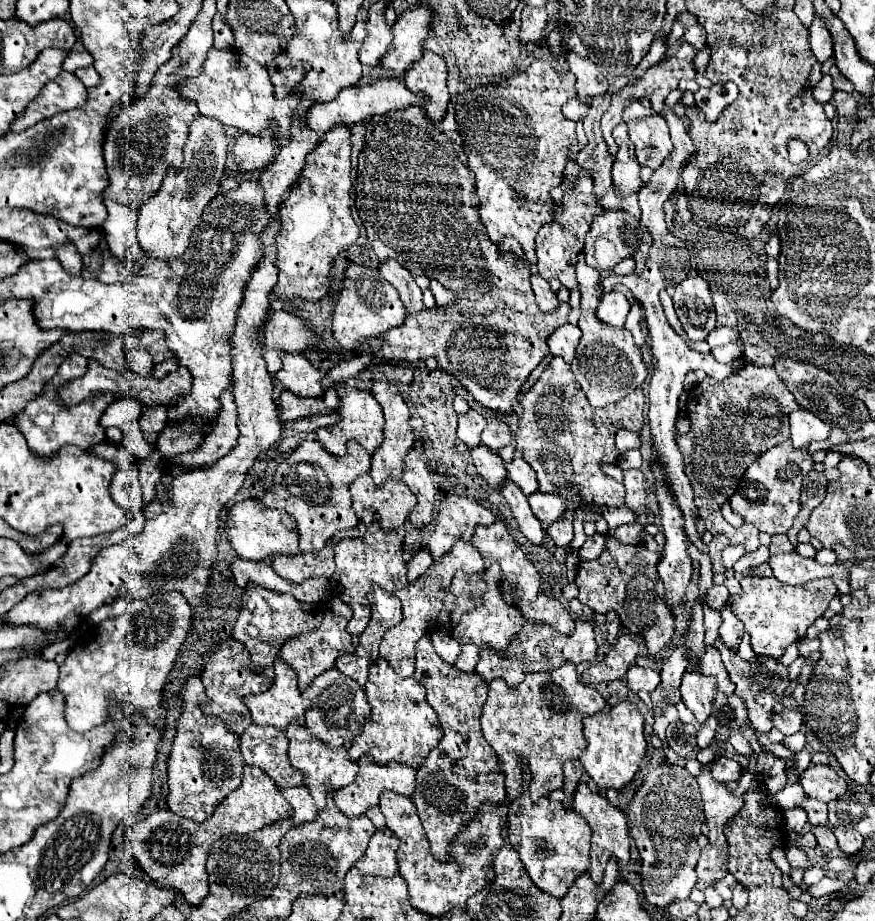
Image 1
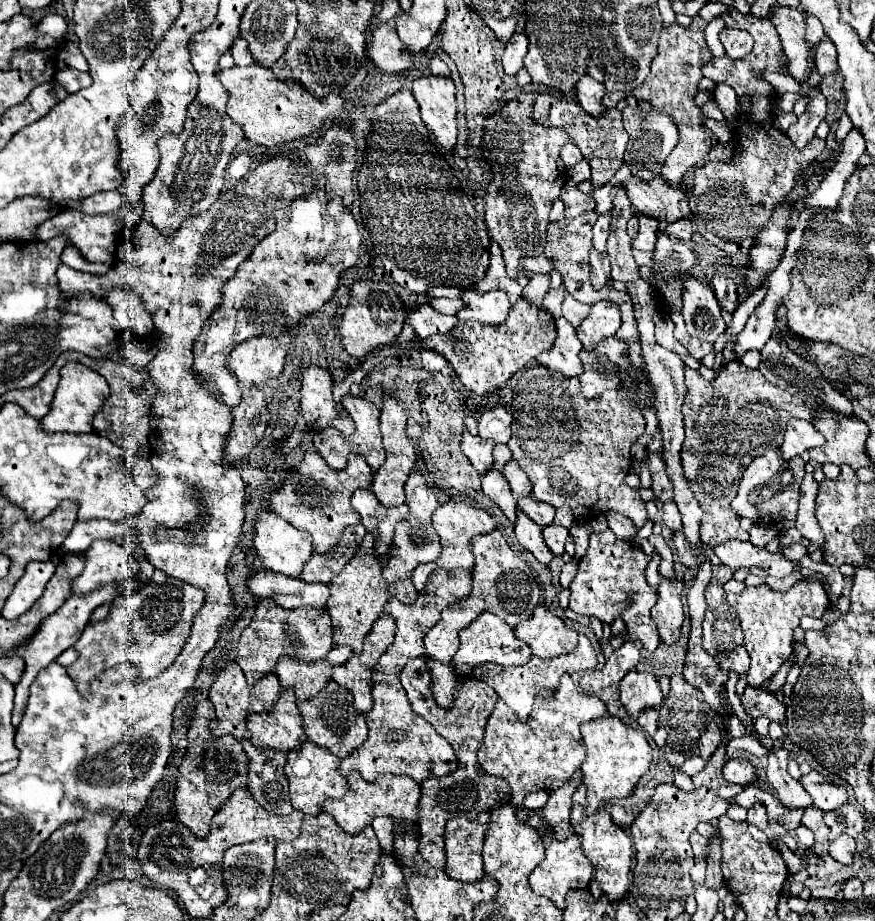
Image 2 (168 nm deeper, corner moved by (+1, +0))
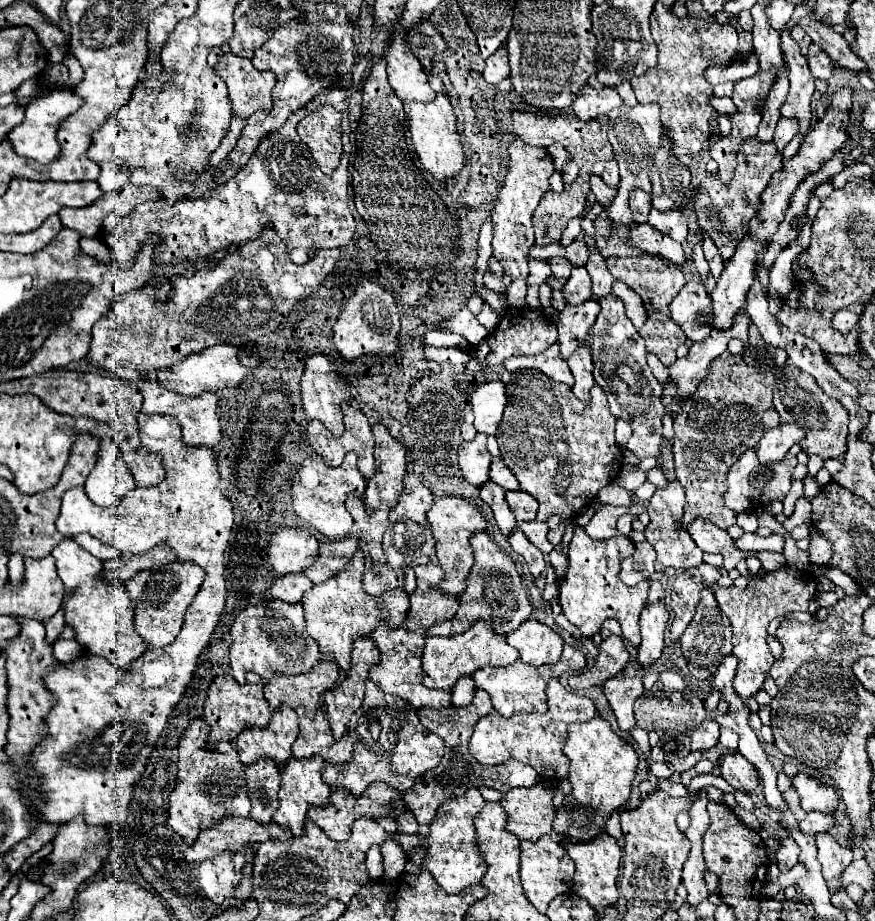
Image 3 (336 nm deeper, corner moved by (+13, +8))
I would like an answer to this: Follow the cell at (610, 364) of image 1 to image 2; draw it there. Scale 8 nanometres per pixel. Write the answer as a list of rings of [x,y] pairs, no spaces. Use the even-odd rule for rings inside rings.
[[[607,337],[595,349],[581,351],[583,373],[579,375],[581,393],[587,399],[595,399],[611,389],[621,389],[621,379],[631,373],[631,361],[627,357],[627,345],[623,339]]]

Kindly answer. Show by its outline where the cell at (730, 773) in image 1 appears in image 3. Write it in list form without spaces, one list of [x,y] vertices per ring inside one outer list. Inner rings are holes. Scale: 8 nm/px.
[[[729,753],[729,755],[725,755],[725,757],[721,757],[721,769],[723,769],[723,773],[721,773],[721,777],[731,785],[731,787],[735,787],[735,789],[741,789],[741,791],[745,791],[745,793],[753,793],[755,789],[757,789],[757,785],[759,785],[759,773],[757,773],[757,769],[753,767],[753,763],[749,763],[743,755],[733,755],[733,753]]]

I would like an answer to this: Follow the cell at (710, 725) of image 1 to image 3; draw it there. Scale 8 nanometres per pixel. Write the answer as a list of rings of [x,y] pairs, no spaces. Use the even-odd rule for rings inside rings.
[[[703,721],[691,733],[691,751],[707,751],[719,743],[719,725],[717,721]]]

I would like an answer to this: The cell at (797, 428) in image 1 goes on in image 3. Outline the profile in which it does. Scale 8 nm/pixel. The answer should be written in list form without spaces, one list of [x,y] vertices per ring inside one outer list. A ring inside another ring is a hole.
[[[777,425],[761,437],[761,441],[755,447],[757,459],[761,463],[779,463],[785,459],[787,451],[799,443],[805,437],[805,431],[797,425]]]

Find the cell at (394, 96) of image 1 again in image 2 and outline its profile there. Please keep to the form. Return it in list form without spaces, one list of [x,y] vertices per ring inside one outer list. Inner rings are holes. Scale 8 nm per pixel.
[[[233,65],[231,69],[219,69],[217,79],[229,93],[227,115],[233,119],[233,123],[237,123],[243,129],[245,139],[267,147],[295,141],[301,135],[311,135],[313,131],[317,131],[317,127],[321,129],[329,115],[345,109],[345,101],[341,95],[333,93],[327,99],[317,99],[317,95],[311,95],[311,91],[307,93],[305,87],[301,87],[299,83],[287,85],[285,81],[277,79],[273,71],[263,67]]]

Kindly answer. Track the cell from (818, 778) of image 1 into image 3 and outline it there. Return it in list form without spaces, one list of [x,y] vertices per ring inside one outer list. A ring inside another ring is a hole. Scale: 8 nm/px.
[[[799,773],[793,779],[793,787],[797,789],[801,797],[801,809],[803,811],[821,811],[821,813],[835,813],[839,797],[837,791],[829,785],[823,785],[805,773]]]

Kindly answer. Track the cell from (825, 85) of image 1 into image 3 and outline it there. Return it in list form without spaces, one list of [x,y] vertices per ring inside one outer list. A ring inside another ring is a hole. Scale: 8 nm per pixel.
[[[781,117],[777,123],[777,131],[773,137],[773,143],[777,145],[777,151],[783,151],[783,147],[797,135],[797,121]]]

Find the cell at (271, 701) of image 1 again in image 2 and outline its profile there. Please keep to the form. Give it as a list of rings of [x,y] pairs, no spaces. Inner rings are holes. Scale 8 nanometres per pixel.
[[[293,689],[281,691],[281,697],[273,705],[273,711],[247,715],[247,731],[255,747],[271,747],[283,753],[297,749],[307,737]]]

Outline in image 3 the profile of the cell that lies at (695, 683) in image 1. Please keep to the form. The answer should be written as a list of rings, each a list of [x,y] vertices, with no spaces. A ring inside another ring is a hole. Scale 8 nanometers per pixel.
[[[671,671],[661,673],[657,683],[649,691],[645,691],[635,703],[637,725],[645,731],[655,731],[659,735],[659,741],[673,741],[675,745],[687,745],[689,735],[707,715],[719,715],[719,711],[707,711],[699,695],[691,689],[689,681],[685,681],[679,673]]]

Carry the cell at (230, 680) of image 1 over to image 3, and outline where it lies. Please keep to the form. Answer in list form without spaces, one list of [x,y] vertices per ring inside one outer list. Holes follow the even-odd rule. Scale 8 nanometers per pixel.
[[[219,677],[209,685],[207,701],[205,701],[205,713],[203,719],[209,725],[209,739],[207,747],[217,749],[217,741],[235,741],[237,735],[243,729],[249,727],[265,727],[271,721],[273,711],[269,709],[265,697],[263,697],[263,685],[261,683],[247,683],[239,685],[233,677]]]

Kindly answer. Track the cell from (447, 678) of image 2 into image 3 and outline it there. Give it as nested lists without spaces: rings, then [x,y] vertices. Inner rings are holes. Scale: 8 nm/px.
[[[423,565],[423,567],[415,569],[417,571],[417,589],[409,595],[411,607],[407,611],[405,623],[401,627],[387,627],[385,623],[381,623],[377,627],[377,631],[373,631],[373,635],[371,635],[371,639],[375,641],[375,645],[379,649],[381,663],[369,671],[369,679],[373,683],[377,683],[379,691],[401,697],[413,709],[421,709],[421,707],[441,709],[441,707],[449,707],[451,705],[451,695],[449,693],[427,689],[427,687],[421,685],[421,681],[423,681],[421,655],[423,655],[423,647],[425,647],[425,631],[429,627],[437,625],[437,623],[453,619],[453,615],[459,609],[457,597],[445,595],[445,593],[435,589],[435,585],[439,583],[439,577],[441,577],[441,569],[433,571],[435,565],[431,565],[429,569],[427,567],[429,565]]]

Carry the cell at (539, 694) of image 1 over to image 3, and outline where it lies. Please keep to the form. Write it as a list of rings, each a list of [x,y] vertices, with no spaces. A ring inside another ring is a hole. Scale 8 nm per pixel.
[[[551,679],[551,683],[547,685],[547,695],[549,695],[549,711],[545,715],[517,713],[505,719],[497,711],[493,711],[491,715],[483,717],[475,725],[475,733],[469,743],[471,755],[483,765],[499,765],[509,759],[517,759],[525,765],[531,765],[543,781],[561,783],[567,777],[567,767],[569,767],[569,759],[561,751],[567,739],[567,727],[571,723],[593,719],[597,715],[597,709],[589,697],[569,691],[559,679]]]

